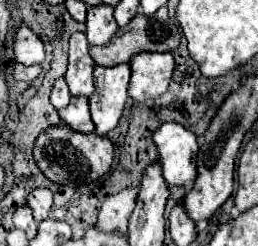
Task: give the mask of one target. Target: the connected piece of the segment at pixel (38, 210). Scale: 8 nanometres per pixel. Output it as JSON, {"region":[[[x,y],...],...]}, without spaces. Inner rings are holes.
{"region":[[[34,189],[28,195],[28,207],[34,211],[34,219],[38,223],[44,221],[52,207],[52,191],[50,189]]]}

